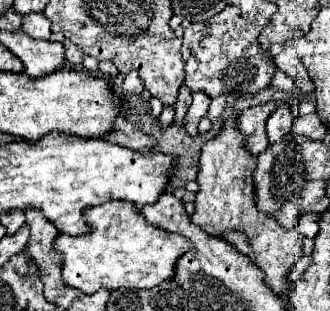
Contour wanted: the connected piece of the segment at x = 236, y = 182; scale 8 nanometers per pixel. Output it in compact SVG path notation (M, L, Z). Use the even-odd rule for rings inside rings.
M236 118L224 122L220 134L202 146L200 168L198 168L198 194L194 200L194 214L190 216L192 224L198 224L208 236L224 236L228 232L240 232L248 238L252 246L254 258L252 262L264 272L264 282L274 290L274 294L282 294L290 286L290 272L294 264L302 256L302 234L292 228L282 228L274 218L266 214L258 214L254 206L254 184L252 172L256 168L256 156L252 156L244 148L244 138L236 130Z

